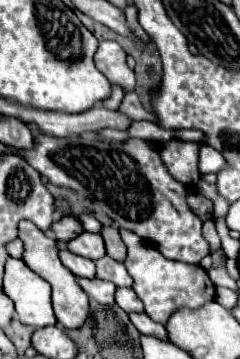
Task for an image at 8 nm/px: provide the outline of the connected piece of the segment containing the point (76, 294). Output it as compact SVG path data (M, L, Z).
M22 220L18 224L18 238L24 242L24 254L22 260L26 262L26 266L30 270L34 270L36 274L40 274L50 286L52 286L52 306L54 306L54 314L58 318L58 324L64 328L78 328L82 326L82 322L88 316L88 296L86 292L78 286L76 276L60 262L58 258L58 242L50 240L42 230L38 230L30 220Z

